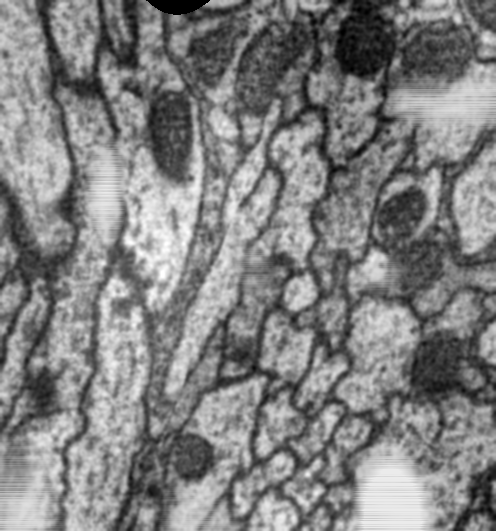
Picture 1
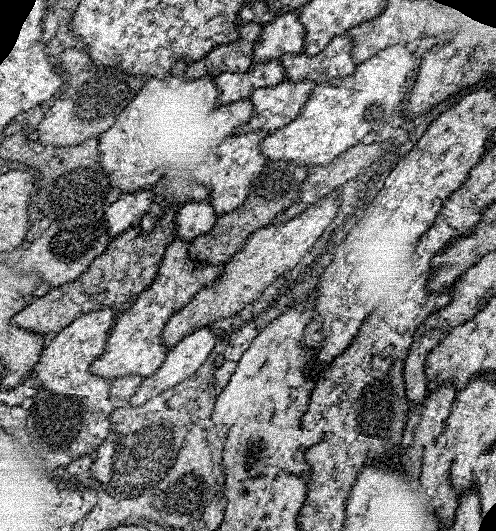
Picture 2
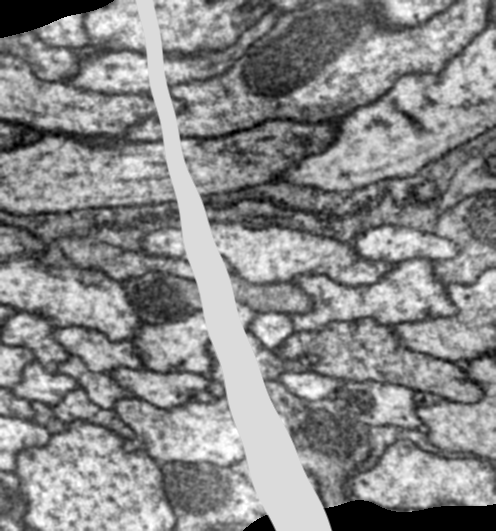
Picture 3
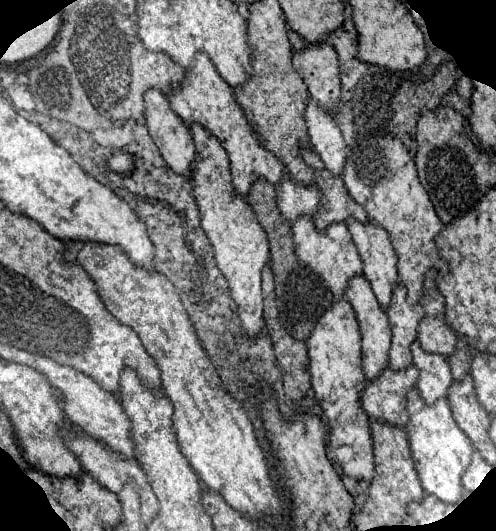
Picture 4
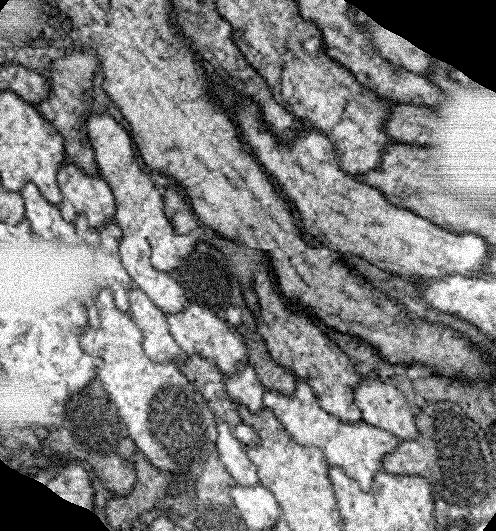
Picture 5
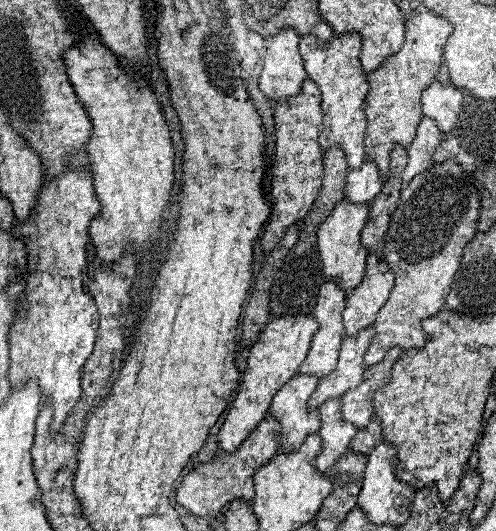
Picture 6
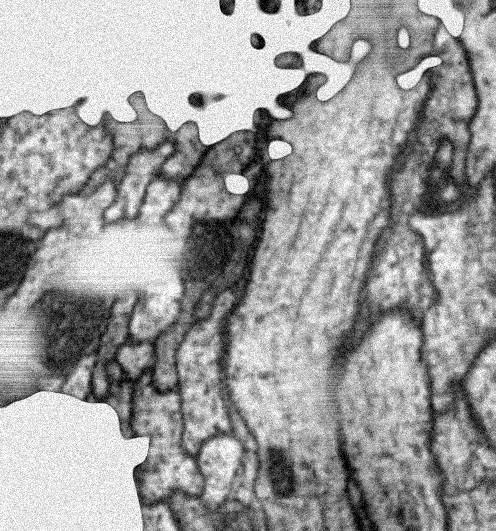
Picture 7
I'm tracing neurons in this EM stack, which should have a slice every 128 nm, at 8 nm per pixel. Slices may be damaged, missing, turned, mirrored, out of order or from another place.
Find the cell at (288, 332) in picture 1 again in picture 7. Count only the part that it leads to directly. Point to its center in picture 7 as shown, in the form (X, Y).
(159, 286)

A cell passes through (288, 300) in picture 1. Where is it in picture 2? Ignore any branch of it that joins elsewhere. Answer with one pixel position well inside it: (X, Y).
(191, 220)

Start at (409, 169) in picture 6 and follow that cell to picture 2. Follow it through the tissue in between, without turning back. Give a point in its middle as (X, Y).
(128, 208)

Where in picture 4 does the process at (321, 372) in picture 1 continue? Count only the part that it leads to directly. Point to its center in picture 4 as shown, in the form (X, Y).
(381, 261)

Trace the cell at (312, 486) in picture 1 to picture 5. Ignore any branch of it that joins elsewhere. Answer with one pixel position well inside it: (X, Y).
(46, 225)

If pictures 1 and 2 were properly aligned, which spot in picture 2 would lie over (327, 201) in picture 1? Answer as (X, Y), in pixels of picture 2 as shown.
(147, 277)

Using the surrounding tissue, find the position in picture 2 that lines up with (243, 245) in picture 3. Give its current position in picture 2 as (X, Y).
(261, 261)

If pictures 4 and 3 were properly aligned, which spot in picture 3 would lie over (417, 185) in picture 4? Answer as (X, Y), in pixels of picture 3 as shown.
(221, 460)

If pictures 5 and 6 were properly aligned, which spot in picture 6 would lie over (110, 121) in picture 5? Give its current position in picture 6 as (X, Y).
(213, 453)

